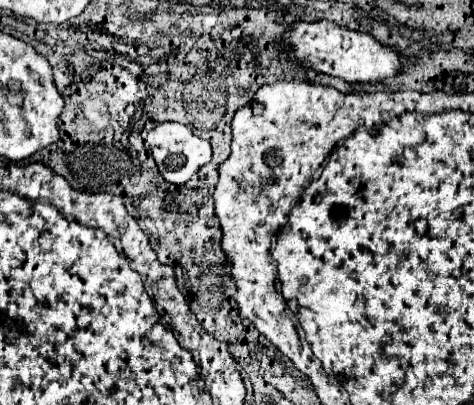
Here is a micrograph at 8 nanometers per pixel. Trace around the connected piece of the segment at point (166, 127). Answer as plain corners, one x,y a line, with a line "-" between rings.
162,122
156,128
148,132
148,144
152,150
152,156
158,164
158,170
162,178
170,184
184,184
188,182
204,164
210,162
212,156
212,146
208,140
202,140
200,136
192,134
184,124
174,124
174,122

